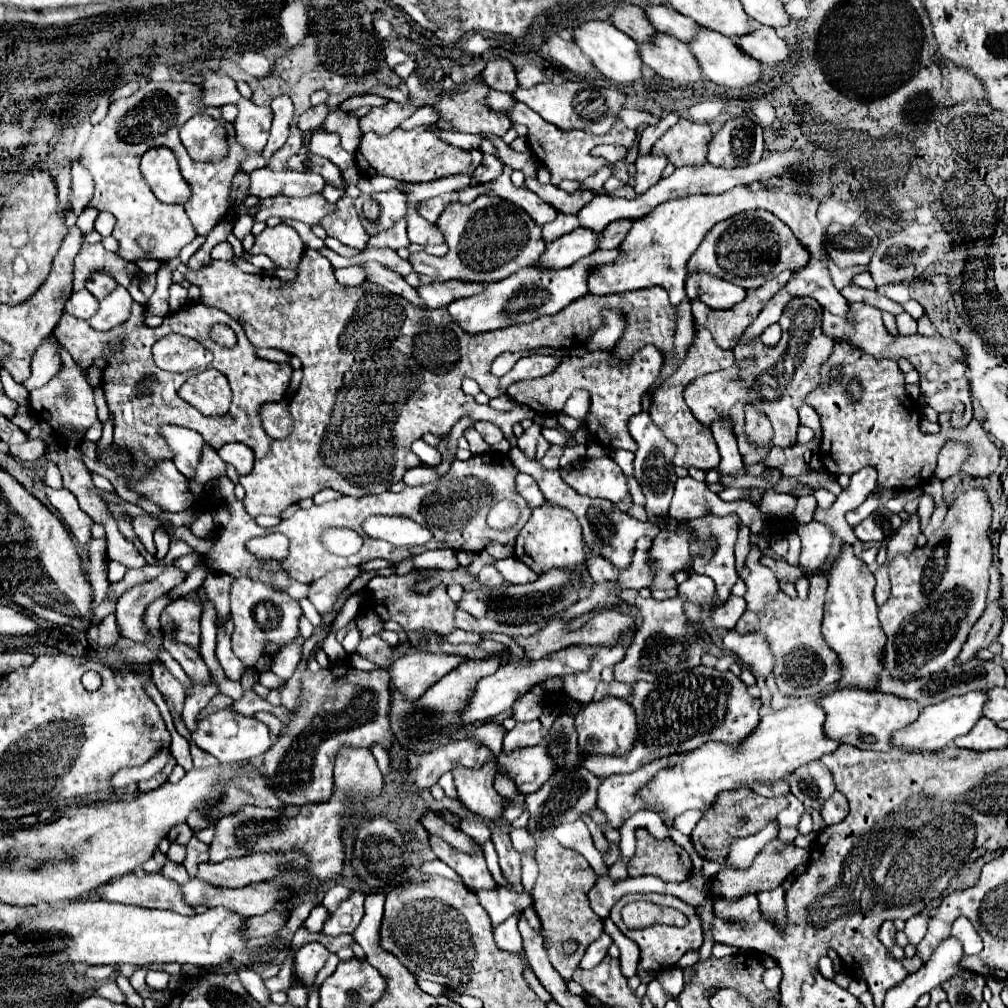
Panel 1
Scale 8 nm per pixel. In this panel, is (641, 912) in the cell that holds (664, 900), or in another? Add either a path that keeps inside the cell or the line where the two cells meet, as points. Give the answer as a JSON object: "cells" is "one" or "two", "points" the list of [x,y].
{"cells":"two","points":[[647,902],[664,907],[665,909],[676,909],[677,911],[683,912],[687,916],[687,919],[689,920],[689,924],[686,926]]}

